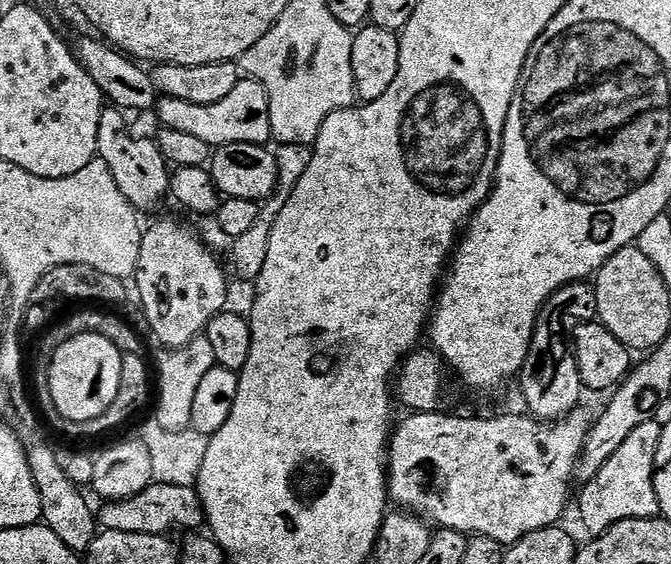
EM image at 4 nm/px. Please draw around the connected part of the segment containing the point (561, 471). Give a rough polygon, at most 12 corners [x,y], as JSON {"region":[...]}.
{"region":[[412,412],[393,505],[511,546],[561,523],[593,417]]}

